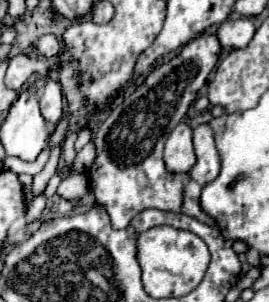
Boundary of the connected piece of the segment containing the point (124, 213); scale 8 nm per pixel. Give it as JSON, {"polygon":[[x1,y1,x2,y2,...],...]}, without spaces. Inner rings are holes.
{"polygon":[[212,32,196,36,178,52,178,56,156,66,142,84,128,90,98,126,94,134,96,158,86,176,90,190,96,196,96,204,106,208,114,230,128,228,130,220,148,208,164,212,178,212,182,208,184,186,190,178,186,172,166,170,162,160,164,142,170,134,172,120,176,126,184,118,190,104,196,100,198,90,206,84,220,52,222,46]]}

